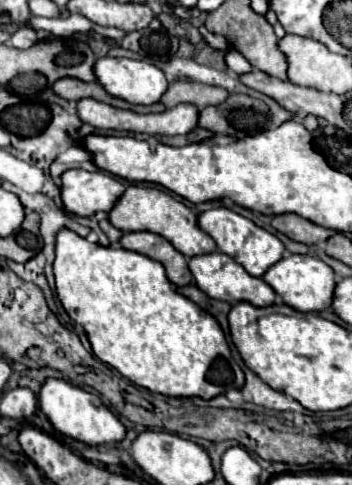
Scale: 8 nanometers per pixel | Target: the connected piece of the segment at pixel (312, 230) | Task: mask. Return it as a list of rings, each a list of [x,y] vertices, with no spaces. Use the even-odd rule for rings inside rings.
[[[286,213],[286,215],[276,215],[272,219],[272,227],[280,233],[284,233],[286,237],[290,237],[292,241],[298,241],[298,243],[306,243],[306,245],[314,245],[314,243],[320,243],[320,241],[326,241],[328,237],[334,235],[332,229],[326,229],[326,227],[320,227],[320,225],[314,225],[298,215],[292,215],[292,213]]]

